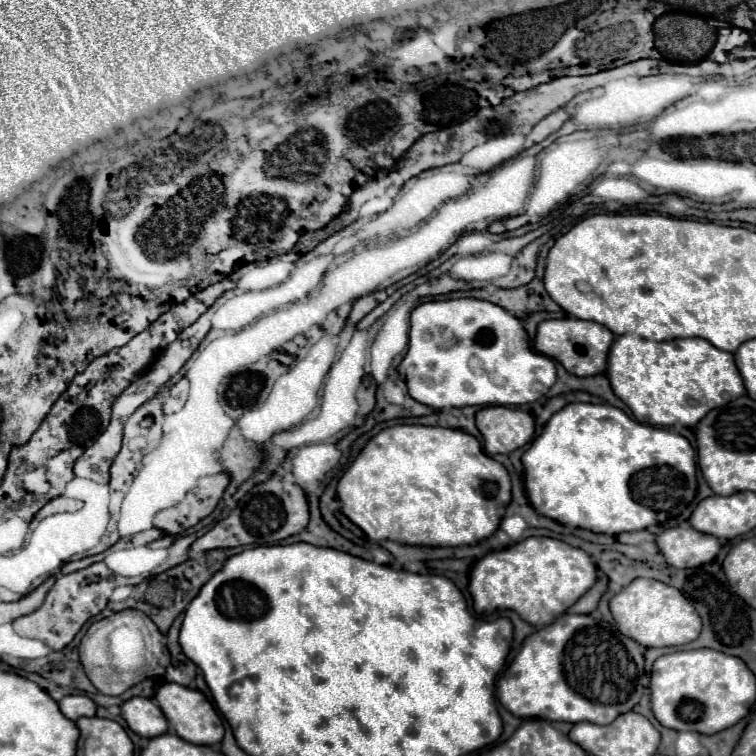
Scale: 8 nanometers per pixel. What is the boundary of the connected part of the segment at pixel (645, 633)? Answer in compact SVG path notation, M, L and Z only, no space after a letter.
M635 579L621 593L617 593L611 603L611 613L617 629L635 639L643 647L677 647L687 645L699 637L701 619L695 607L685 599L685 595L655 579Z

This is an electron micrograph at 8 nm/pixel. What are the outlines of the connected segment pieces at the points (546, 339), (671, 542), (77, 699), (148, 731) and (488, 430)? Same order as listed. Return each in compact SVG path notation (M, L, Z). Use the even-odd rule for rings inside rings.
M565 317L565 319L549 319L549 321L539 323L535 349L559 361L569 373L577 377L591 377L591 375L599 375L605 371L607 355L609 355L613 341L615 341L615 335L607 327L595 321L581 321L575 317Z
M693 527L665 529L657 535L657 545L665 555L665 561L679 569L701 567L705 563L711 563L721 549L717 537L703 535Z
M67 695L59 701L59 707L71 721L77 721L79 717L95 717L97 711L97 705L87 695Z
M133 697L133 699L125 701L125 703L121 705L121 715L123 715L123 719L127 721L129 729L131 729L133 733L141 735L141 737L153 739L155 735L163 735L163 733L167 733L167 729L169 729L169 723L167 723L163 711L159 709L159 705L157 705L153 699L147 699L147 697Z
M485 407L477 413L477 429L483 435L485 451L497 455L523 447L535 431L535 421L521 409Z

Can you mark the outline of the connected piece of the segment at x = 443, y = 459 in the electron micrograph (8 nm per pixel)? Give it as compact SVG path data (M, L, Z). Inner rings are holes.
M397 425L373 437L345 471L337 485L343 513L361 527L369 539L395 541L401 545L461 547L475 545L493 535L511 503L511 479L507 469L487 457L479 441L459 429Z

